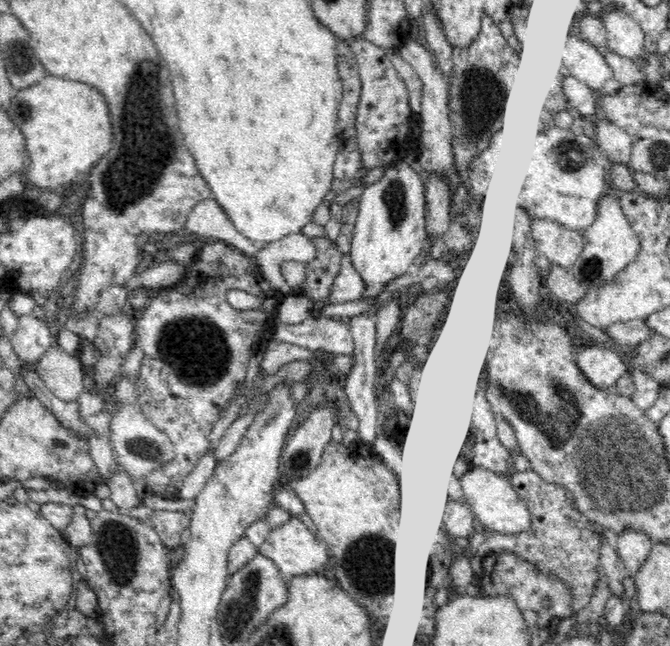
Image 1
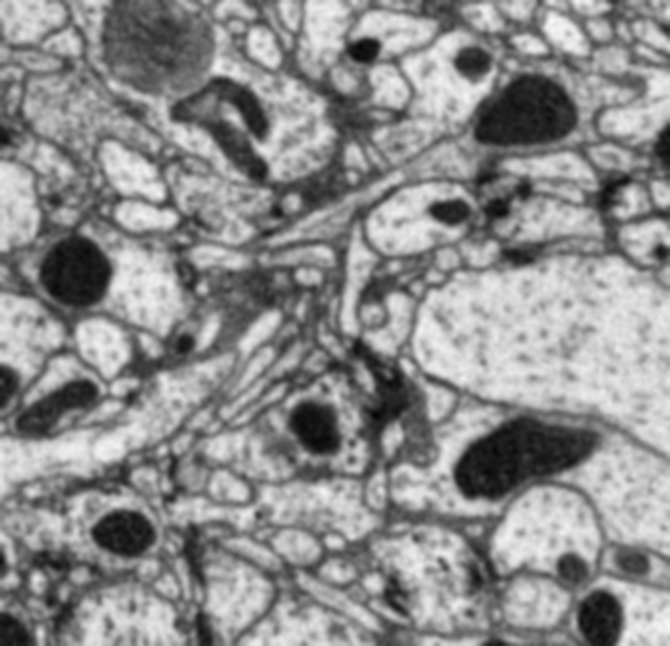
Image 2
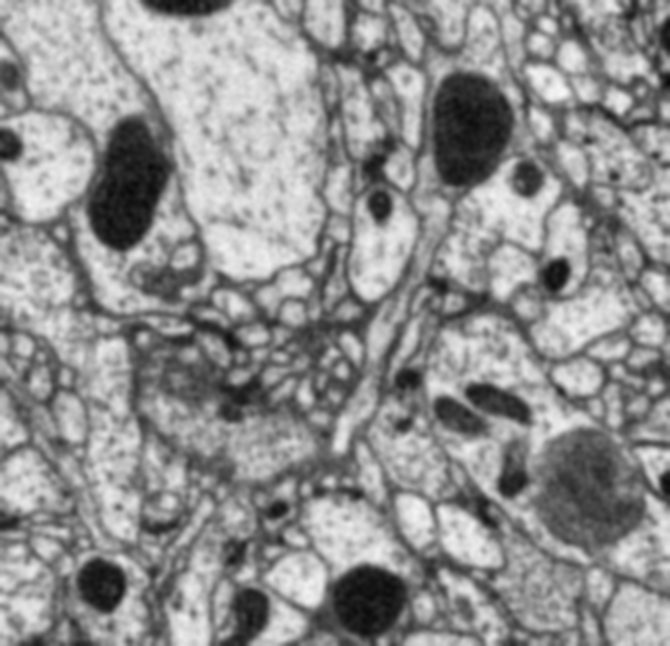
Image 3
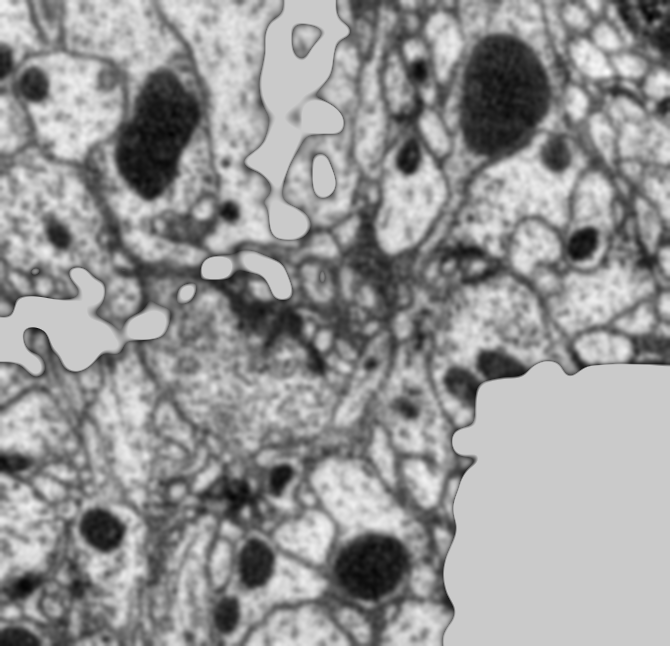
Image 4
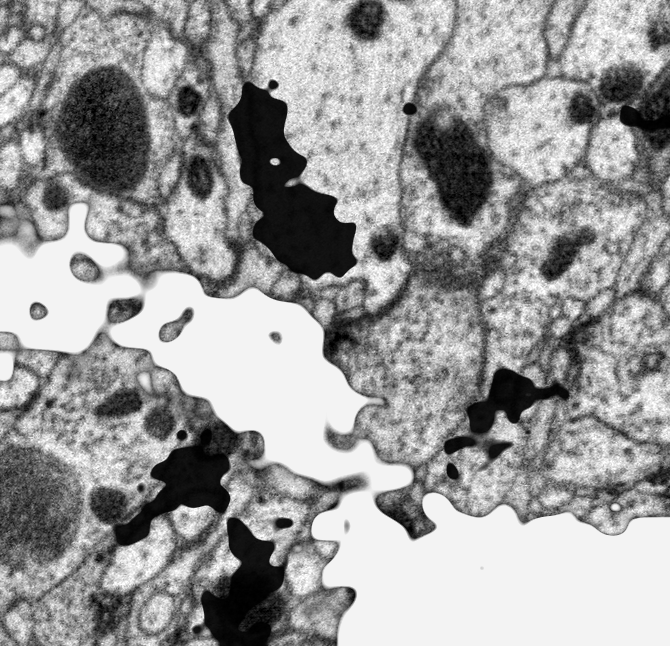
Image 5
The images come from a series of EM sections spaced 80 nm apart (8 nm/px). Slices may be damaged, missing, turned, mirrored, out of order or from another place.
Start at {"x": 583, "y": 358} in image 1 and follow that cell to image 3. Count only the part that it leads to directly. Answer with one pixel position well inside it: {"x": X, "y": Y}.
{"x": 578, "y": 378}

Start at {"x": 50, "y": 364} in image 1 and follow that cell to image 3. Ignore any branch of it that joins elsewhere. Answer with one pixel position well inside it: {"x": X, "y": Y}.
{"x": 69, "y": 414}

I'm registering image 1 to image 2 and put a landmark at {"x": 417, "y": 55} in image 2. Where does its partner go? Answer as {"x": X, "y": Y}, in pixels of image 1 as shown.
{"x": 589, "y": 214}

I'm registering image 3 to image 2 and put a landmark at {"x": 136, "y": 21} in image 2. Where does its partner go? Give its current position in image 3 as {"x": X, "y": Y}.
{"x": 604, "y": 502}

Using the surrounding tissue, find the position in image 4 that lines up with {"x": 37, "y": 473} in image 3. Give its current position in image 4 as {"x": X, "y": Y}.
{"x": 42, "y": 408}

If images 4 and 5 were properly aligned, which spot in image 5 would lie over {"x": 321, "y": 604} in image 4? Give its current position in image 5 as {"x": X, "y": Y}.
{"x": 307, "y": 632}

